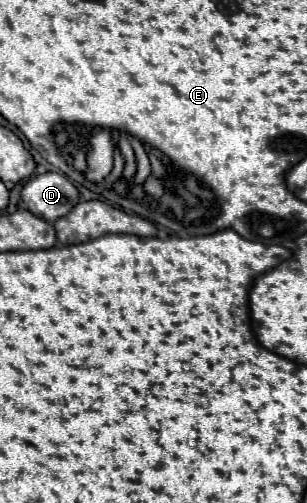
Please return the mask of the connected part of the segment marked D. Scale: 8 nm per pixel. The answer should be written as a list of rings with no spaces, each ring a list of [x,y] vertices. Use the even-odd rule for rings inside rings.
[[[45,172],[29,178],[21,188],[21,200],[35,216],[55,222],[79,202],[77,188],[59,172]]]

